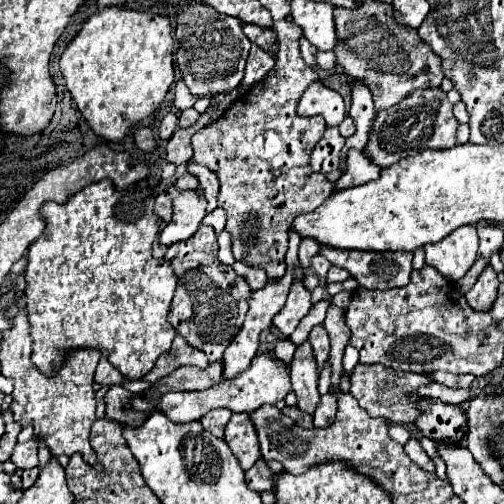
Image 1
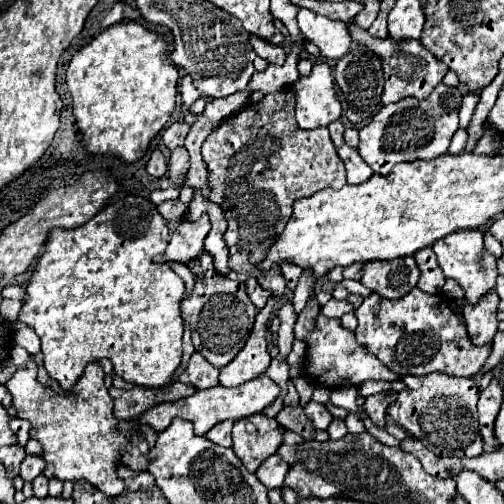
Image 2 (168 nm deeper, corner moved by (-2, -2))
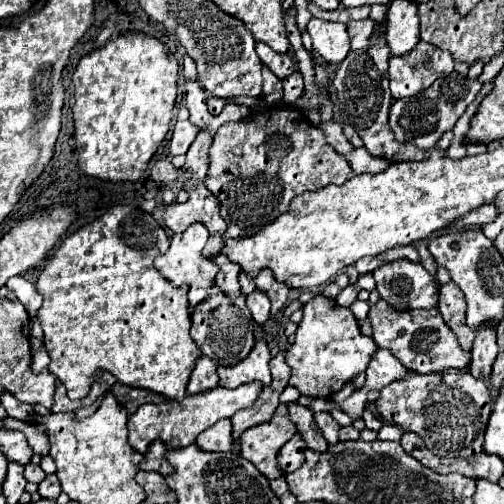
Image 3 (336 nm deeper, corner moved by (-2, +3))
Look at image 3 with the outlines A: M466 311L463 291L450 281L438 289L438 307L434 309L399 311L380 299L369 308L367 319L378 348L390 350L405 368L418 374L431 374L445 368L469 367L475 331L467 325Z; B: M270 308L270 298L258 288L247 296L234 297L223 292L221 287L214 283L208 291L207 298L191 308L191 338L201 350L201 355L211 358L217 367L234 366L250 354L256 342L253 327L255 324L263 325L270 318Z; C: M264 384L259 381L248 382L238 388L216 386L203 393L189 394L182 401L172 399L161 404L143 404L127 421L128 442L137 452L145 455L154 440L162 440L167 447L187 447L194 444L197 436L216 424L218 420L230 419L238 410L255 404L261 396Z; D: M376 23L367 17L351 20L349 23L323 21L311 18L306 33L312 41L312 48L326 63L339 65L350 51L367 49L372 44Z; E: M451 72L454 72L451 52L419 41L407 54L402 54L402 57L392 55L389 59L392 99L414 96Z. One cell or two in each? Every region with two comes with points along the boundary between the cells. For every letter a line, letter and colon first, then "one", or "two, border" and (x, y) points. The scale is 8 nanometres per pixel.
A: two, border (438, 307), (440, 316), (455, 334), (458, 343), (469, 351)
B: two, border (246, 296), (246, 306), (256, 323)
C: one
D: two, border (346, 23), (348, 37), (350, 50)
E: one

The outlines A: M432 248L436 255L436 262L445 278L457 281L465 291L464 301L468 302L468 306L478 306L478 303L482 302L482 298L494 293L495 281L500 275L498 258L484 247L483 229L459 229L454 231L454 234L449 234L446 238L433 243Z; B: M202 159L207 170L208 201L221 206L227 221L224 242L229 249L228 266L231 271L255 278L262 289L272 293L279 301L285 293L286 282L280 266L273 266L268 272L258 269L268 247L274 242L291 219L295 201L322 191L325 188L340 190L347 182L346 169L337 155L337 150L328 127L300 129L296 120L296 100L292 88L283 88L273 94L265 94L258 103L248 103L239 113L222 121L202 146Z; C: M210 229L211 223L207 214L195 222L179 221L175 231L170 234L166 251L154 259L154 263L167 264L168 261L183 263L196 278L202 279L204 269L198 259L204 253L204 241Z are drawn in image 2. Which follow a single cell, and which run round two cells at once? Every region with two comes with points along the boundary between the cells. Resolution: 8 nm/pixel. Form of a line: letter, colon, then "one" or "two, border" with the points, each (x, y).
A: one
B: one
C: one

